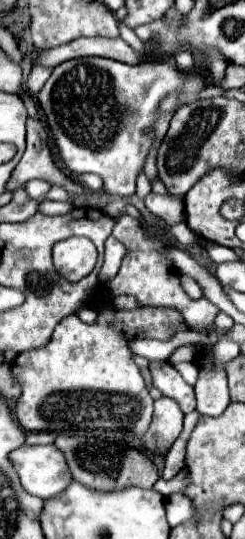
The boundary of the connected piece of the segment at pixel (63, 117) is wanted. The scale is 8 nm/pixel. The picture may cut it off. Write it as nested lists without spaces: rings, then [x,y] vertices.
[[[73,58],[53,68],[51,78],[45,82],[37,96],[37,104],[47,120],[47,126],[53,134],[55,146],[63,166],[75,174],[93,172],[103,178],[103,194],[109,196],[133,196],[135,178],[143,170],[147,152],[153,142],[153,122],[157,116],[157,104],[167,94],[197,94],[207,86],[207,80],[201,74],[183,74],[173,62],[143,62],[137,66],[123,64],[111,58]]]

